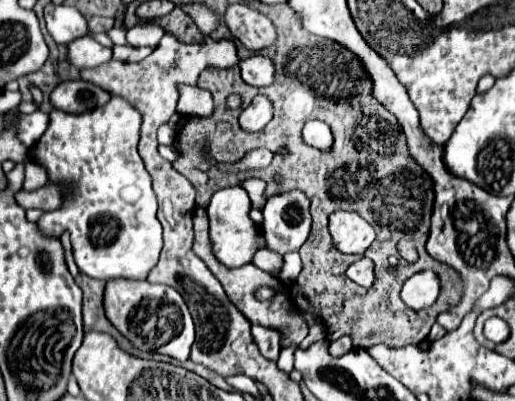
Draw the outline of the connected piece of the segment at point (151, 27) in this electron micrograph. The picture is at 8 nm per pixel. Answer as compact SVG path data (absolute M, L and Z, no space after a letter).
M147 21L147 23L139 23L135 25L133 29L127 31L127 43L133 45L133 47L141 48L131 48L131 49L141 49L135 57L139 61L123 61L123 62L140 62L151 54L155 47L155 43L163 37L163 29L159 27L157 21Z

